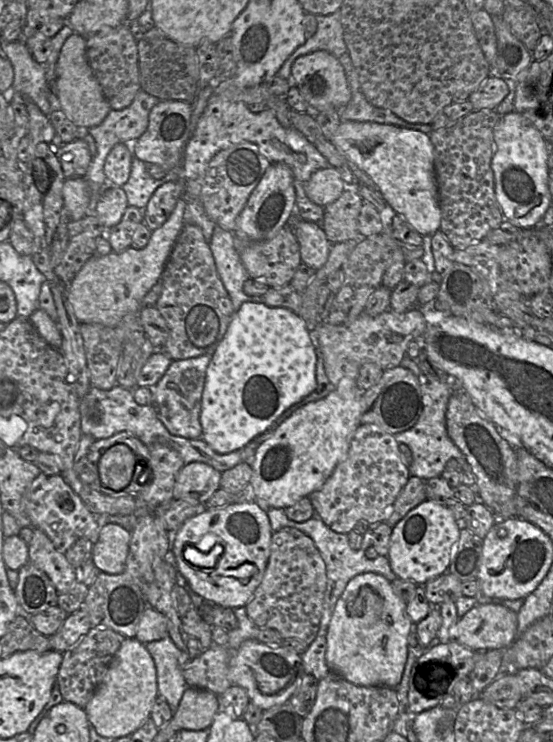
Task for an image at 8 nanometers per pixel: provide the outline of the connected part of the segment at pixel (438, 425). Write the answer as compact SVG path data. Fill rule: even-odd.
M407 355L402 359L401 366L410 370L419 378L421 414L413 427L393 435L399 444L406 444L412 451L413 460L408 467L412 476L419 477L422 480L439 477L444 471L448 460L451 458L459 459L463 456L460 449L448 436L446 428L446 410L453 391L441 379L428 380L421 372L416 361Z

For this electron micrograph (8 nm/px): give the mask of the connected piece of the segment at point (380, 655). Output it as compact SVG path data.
M369 572L353 577L339 597L328 626L325 659L330 672L357 686L396 688L407 661L412 623L406 604L382 575Z

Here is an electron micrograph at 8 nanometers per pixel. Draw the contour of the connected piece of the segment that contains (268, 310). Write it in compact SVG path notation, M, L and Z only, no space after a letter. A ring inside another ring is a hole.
M244 302L233 315L206 370L200 411L201 438L219 454L243 449L257 440L286 410L316 390L316 362L314 341L298 314L264 302Z

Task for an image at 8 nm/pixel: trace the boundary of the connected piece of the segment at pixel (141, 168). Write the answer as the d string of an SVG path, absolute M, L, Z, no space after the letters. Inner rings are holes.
M133 155L129 179L121 188L127 196L129 206L144 210L154 191L170 181L183 181L182 162L180 166L169 169L164 178L154 179L148 173L145 162Z

